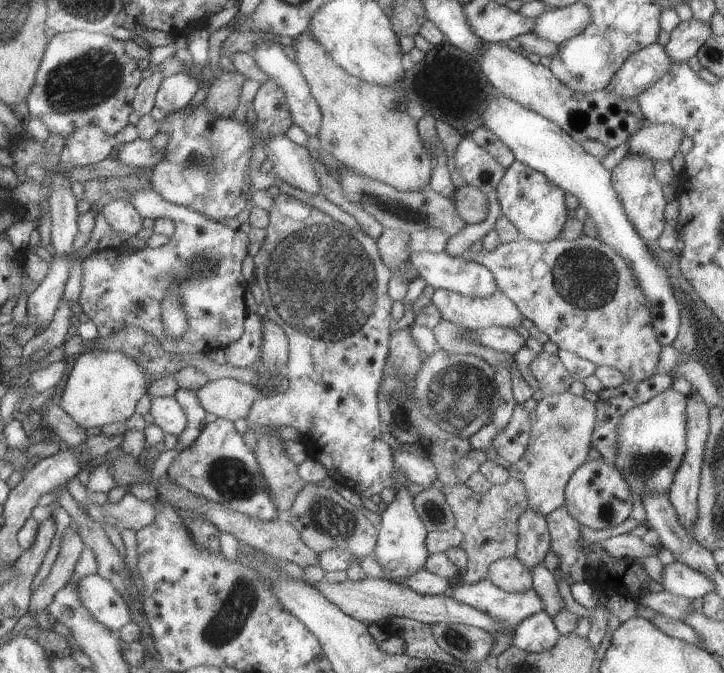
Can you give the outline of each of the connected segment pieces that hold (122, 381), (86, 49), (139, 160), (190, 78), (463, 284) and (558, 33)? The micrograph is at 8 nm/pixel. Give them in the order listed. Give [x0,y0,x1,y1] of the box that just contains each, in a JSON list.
[[60,351,153,428],[28,31,143,138],[115,139,165,170],[155,71,199,116],[411,252,497,298],[531,1,591,45]]

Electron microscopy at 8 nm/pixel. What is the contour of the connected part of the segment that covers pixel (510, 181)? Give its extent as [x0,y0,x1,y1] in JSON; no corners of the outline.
[495,161,568,242]

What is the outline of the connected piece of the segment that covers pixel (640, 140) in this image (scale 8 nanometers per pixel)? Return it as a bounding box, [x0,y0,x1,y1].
[627,124,684,162]

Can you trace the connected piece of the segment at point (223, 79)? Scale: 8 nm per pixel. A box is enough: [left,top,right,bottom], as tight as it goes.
[205,72,250,119]

